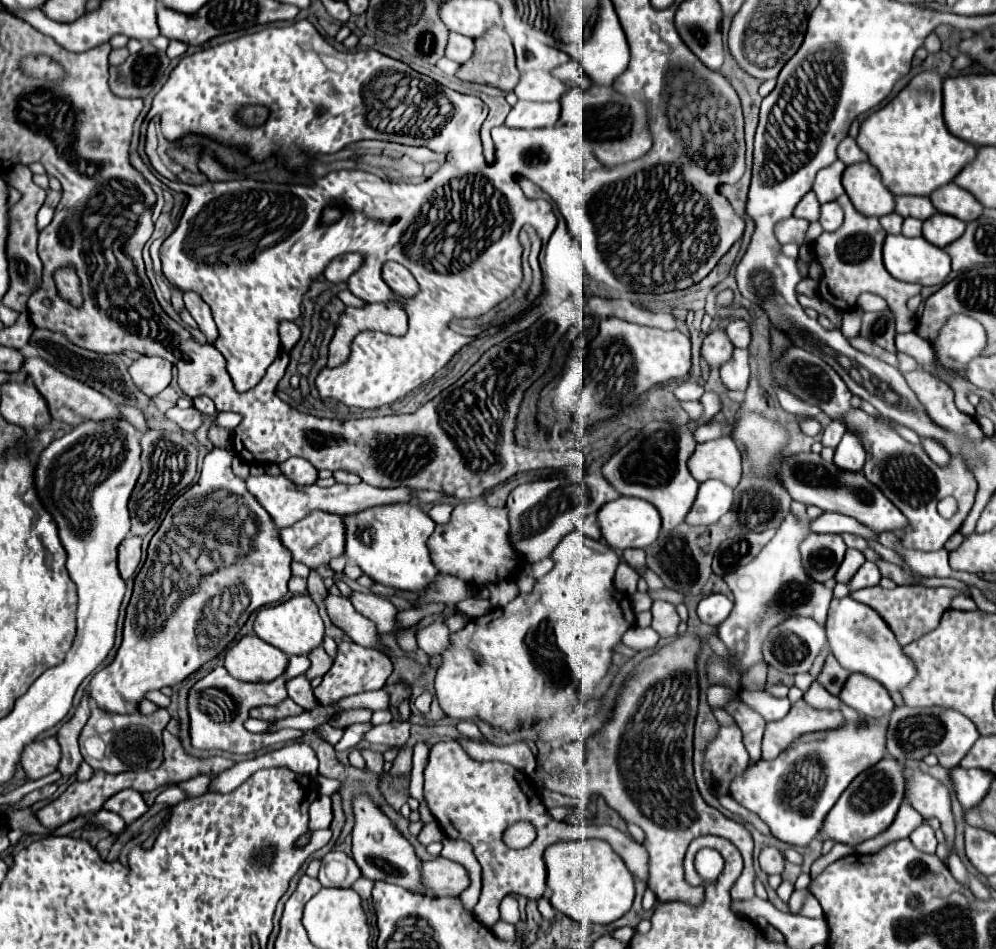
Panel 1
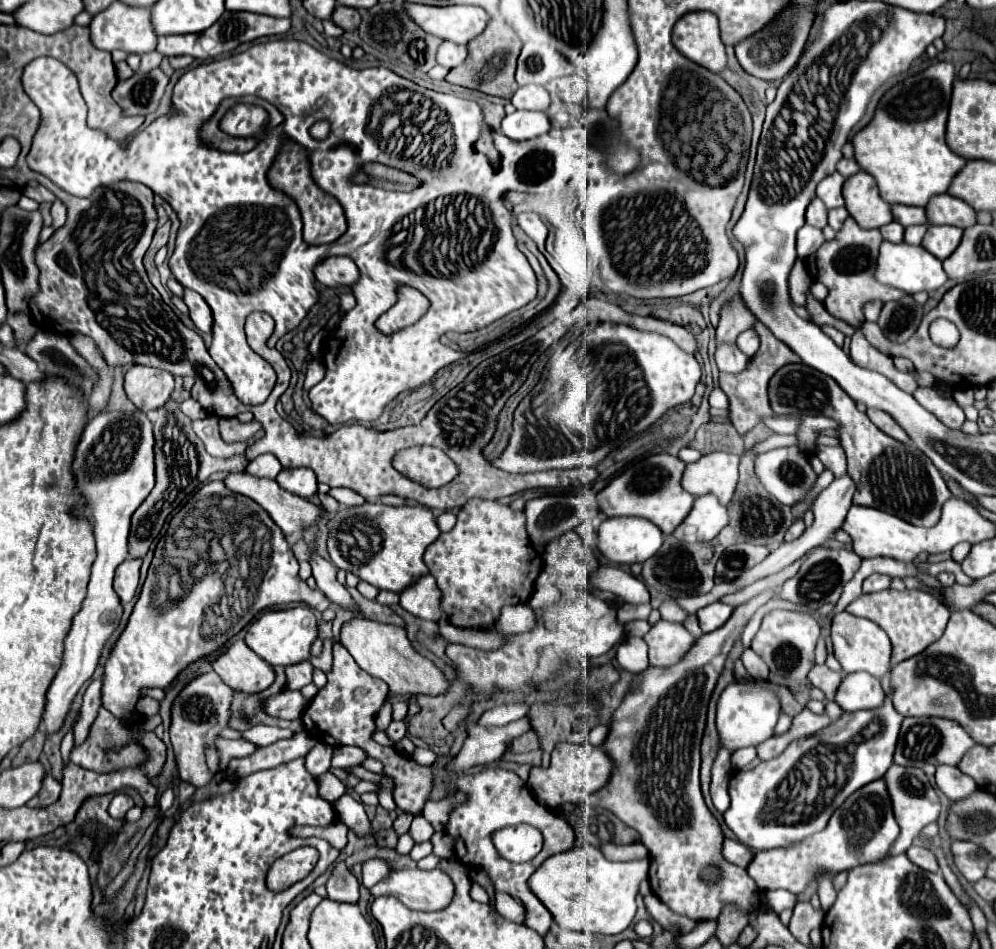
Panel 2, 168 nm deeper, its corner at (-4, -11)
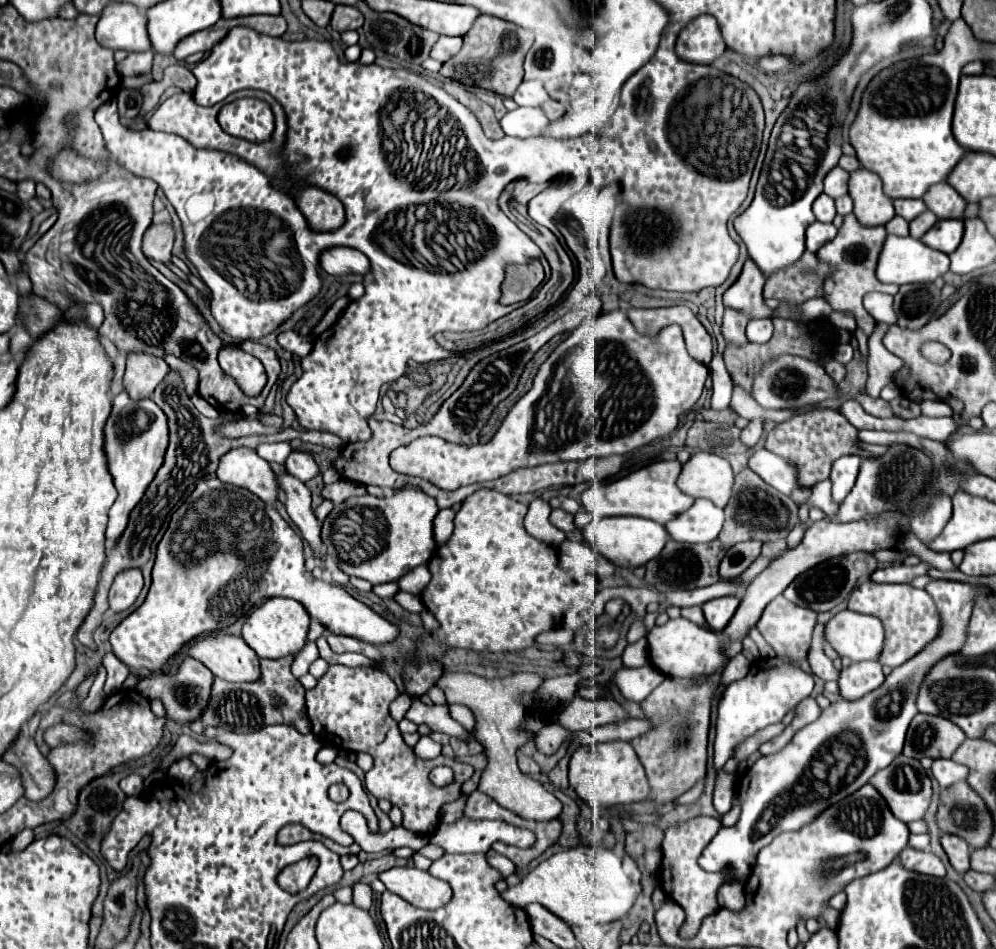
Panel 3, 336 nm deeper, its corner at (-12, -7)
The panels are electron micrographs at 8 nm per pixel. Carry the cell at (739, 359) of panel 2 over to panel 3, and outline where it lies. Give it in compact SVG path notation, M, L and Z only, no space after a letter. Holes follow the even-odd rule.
M725 308L723 326L721 326L725 340L733 344L747 342L747 336L745 336L747 322L749 322L749 316L745 316L743 312L733 312L733 308Z

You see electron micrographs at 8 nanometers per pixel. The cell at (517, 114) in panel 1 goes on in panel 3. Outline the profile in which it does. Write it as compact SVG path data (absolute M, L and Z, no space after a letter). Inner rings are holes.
M515 108L513 112L507 112L499 124L507 136L515 138L529 138L539 136L541 130L547 126L547 118L541 112L541 108Z

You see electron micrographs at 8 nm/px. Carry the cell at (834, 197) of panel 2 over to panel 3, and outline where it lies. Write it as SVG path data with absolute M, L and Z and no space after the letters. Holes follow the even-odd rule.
M835 166L835 168L829 170L829 174L823 180L823 186L825 186L823 192L829 194L831 198L845 196L847 194L847 180L849 180L849 172L845 172L843 168Z

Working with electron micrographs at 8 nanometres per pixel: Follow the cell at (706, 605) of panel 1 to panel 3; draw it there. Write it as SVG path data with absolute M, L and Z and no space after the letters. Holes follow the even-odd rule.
M727 596L727 598L715 598L715 600L709 600L703 604L703 614L705 614L705 620L711 628L715 630L723 630L731 616L735 614L739 606L739 598L735 596Z

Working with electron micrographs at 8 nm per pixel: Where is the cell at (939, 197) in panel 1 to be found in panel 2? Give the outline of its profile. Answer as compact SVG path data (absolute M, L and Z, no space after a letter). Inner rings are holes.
M949 194L933 196L933 200L929 200L925 210L929 224L951 224L959 228L969 228L977 224L977 212L963 200Z

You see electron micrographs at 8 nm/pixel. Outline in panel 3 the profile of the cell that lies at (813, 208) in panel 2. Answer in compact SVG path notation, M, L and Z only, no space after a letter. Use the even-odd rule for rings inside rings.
M819 194L817 200L813 202L813 212L815 212L815 218L819 222L833 222L833 218L837 214L833 198L827 196L827 194Z

